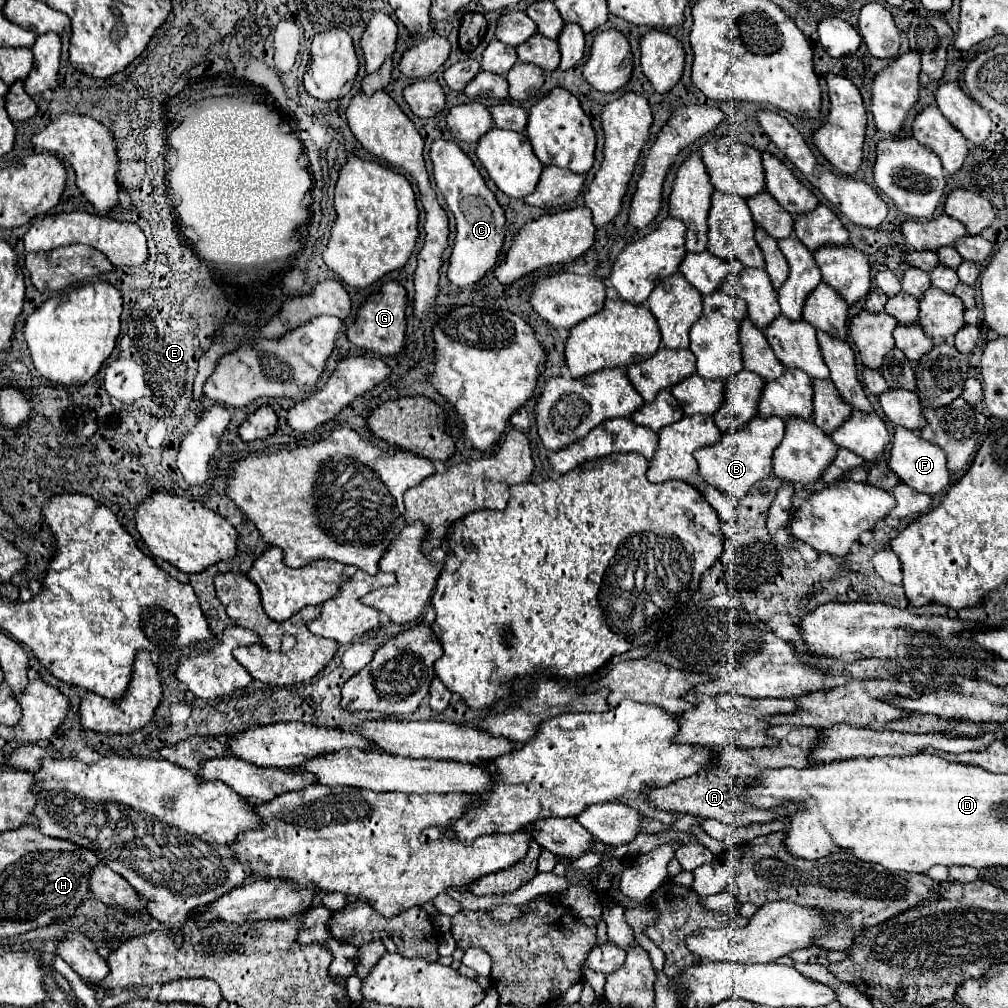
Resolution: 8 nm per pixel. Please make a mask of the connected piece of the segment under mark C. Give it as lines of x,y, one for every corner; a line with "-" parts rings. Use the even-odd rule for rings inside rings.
435,140
429,156
433,160
433,176
437,188
445,196
445,202
457,220
457,236
447,278
455,286
471,286
497,266
497,258
505,242
505,210
499,206
495,194
487,188
475,164
455,142

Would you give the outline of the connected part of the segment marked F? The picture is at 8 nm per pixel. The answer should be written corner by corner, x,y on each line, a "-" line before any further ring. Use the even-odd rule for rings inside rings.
895,428
889,468
901,478
903,484
907,484
913,490
919,490
923,494
935,496
949,488
949,470
947,470
947,458
943,454
943,450
939,446
923,440
919,434
913,434
907,428

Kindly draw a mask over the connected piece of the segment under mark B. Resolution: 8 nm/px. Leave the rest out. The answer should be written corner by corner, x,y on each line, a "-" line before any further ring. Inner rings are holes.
755,416
745,428
723,434
723,440
719,440
715,446
699,448
693,452
693,456
699,464
699,474
703,478
707,478
705,480
707,484
733,496
735,500
741,500
755,482
771,476
771,470
773,470
771,456
783,440
783,430
785,430
785,422
781,418

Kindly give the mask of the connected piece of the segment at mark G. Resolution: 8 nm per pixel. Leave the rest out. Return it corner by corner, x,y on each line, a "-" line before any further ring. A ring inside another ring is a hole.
397,282
383,284
381,292
359,308
355,324
347,330
349,340
355,346
363,348
365,352
373,352
379,356
397,356
405,348
405,330
407,330
405,308
407,308
407,290

